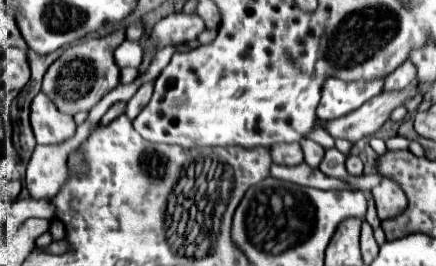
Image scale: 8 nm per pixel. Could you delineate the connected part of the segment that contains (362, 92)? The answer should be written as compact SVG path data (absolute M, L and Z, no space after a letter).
M326 79L316 115L320 121L338 119L382 93L382 89L384 79L372 79L372 83L344 83L342 79Z

